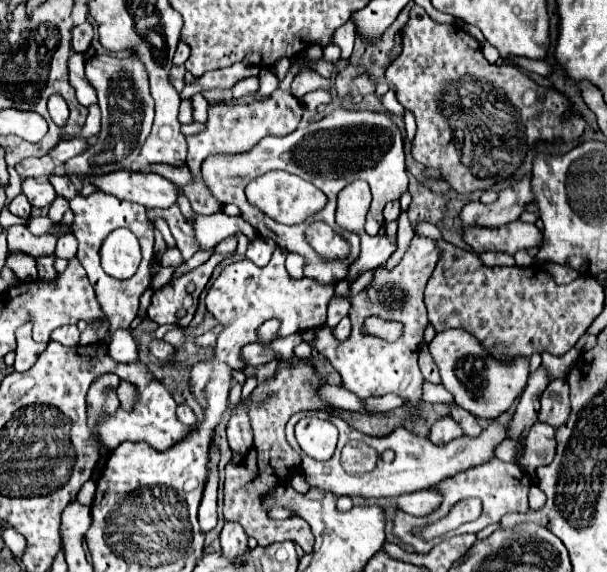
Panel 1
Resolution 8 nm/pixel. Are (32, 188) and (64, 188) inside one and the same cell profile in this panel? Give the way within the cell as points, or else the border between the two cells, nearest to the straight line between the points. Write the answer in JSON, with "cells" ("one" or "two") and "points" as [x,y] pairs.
{"cells":"two","points":[[46,178],[49,180],[49,183],[53,185],[53,187],[55,188],[55,193],[58,196]]}

